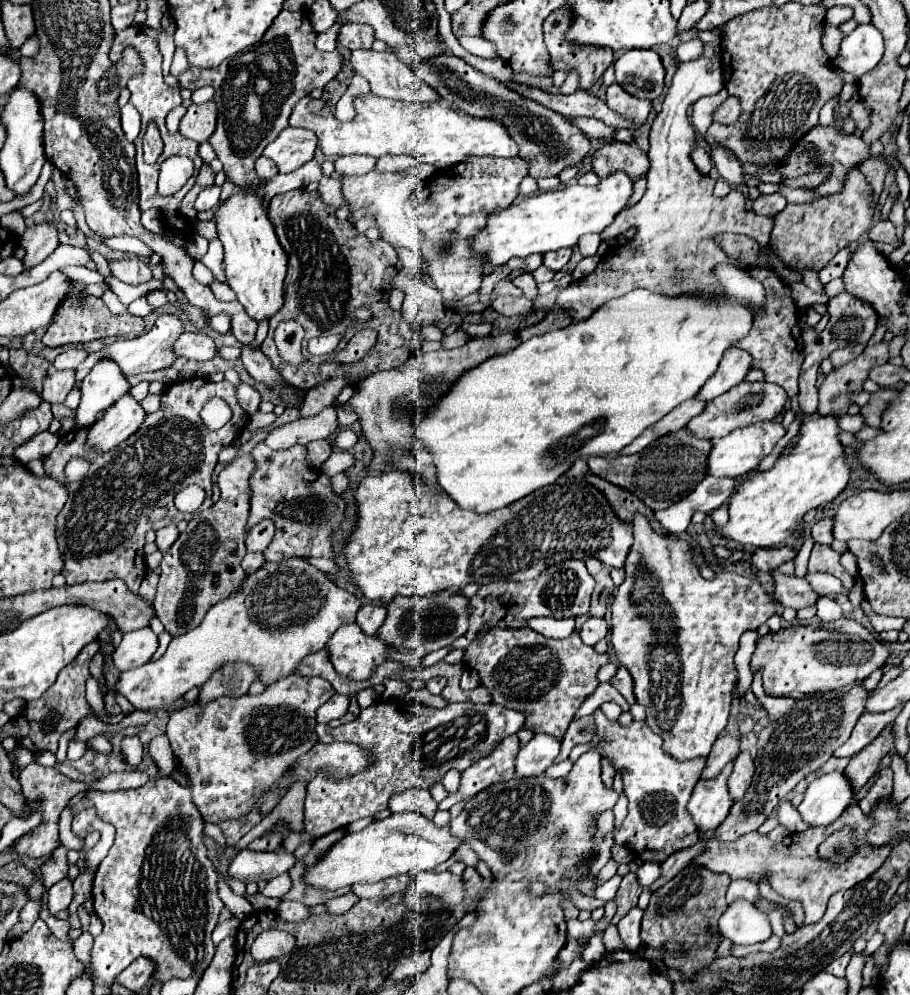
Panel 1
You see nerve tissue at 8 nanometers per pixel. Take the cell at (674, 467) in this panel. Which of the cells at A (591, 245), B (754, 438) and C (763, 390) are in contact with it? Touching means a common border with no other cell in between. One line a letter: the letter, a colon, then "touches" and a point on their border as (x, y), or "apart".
A: apart
B: touches (707, 459)
C: touches (697, 437)

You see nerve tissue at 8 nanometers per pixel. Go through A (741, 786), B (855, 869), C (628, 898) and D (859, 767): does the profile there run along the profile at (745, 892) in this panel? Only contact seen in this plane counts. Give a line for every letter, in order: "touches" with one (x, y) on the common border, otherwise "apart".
A: apart
B: touches (744, 878)
C: apart
D: apart

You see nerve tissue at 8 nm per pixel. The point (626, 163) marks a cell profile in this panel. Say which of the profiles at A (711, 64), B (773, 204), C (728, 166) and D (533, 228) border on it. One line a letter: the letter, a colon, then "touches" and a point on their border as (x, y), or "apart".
A: touches (649, 164)
B: apart
C: apart
D: touches (619, 170)

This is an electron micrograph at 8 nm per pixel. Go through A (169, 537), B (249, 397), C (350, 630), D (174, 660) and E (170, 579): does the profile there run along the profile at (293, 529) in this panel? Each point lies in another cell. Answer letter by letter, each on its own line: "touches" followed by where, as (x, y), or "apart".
A: apart
B: apart
C: apart
D: touches (285, 558)
E: touches (250, 491)

